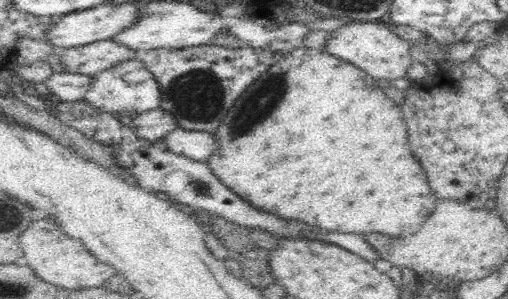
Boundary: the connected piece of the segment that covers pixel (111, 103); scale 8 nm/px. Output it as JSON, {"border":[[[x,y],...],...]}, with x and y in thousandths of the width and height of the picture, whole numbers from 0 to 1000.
{"border":[[[278,191],[232,211],[219,231],[209,231],[205,241],[183,251],[181,278],[163,331],[177,344],[181,358],[219,381],[268,378],[272,385],[285,371],[329,355],[311,274],[285,231]]]}

